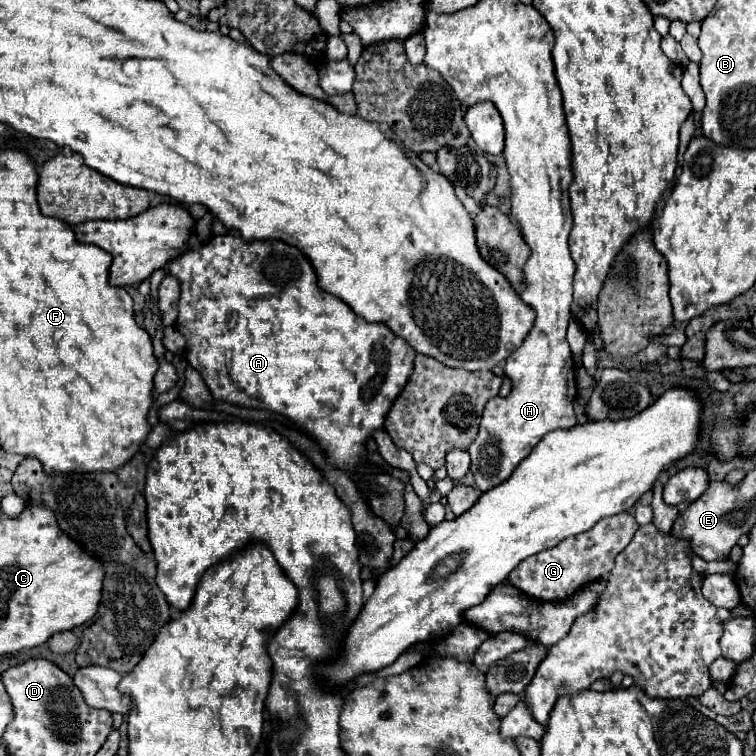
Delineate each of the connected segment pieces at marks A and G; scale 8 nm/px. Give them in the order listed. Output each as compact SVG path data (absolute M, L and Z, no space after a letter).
M232 229L226 235L216 235L208 245L204 245L200 249L190 249L186 255L180 255L178 259L174 259L170 263L168 271L182 283L182 297L178 303L180 325L176 321L174 327L186 339L184 357L202 375L206 387L212 391L212 395L216 399L236 403L242 407L270 409L274 413L288 417L290 421L294 421L296 425L300 425L302 429L306 429L308 433L312 433L316 437L316 441L326 451L328 463L336 463L336 467L346 467L346 471L350 471L350 473L354 473L354 469L360 463L366 463L366 459L364 459L366 439L372 437L372 431L382 429L382 423L384 423L394 399L404 389L404 383L408 381L412 367L414 367L416 351L408 343L404 343L404 339L394 335L384 323L368 323L366 319L356 315L346 303L342 303L338 297L322 291L316 283L316 275L314 275L310 261L296 247L290 247L282 241L244 241L240 237L240 233L236 229Z
M632 513L612 515L608 519L600 519L596 527L590 531L584 531L584 535L574 535L572 539L564 539L564 543L558 543L552 547L552 551L542 551L540 555L532 555L524 559L510 575L508 581L526 595L532 595L540 601L556 601L556 599L568 599L572 597L584 583L596 581L606 577L612 567L616 555L632 541L632 535L636 533L638 523Z

